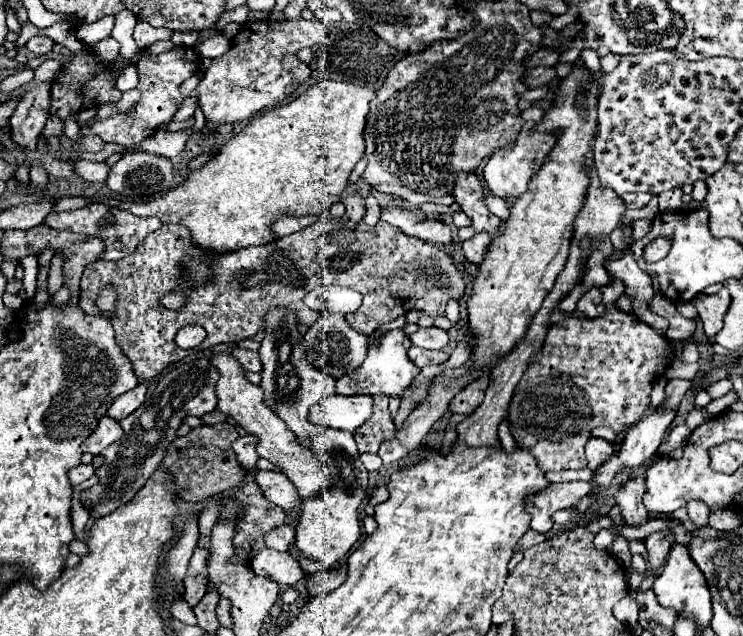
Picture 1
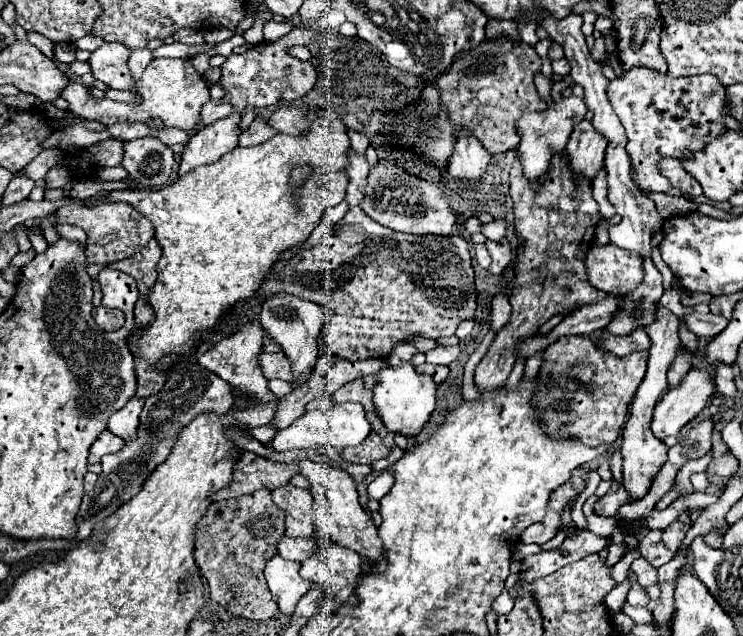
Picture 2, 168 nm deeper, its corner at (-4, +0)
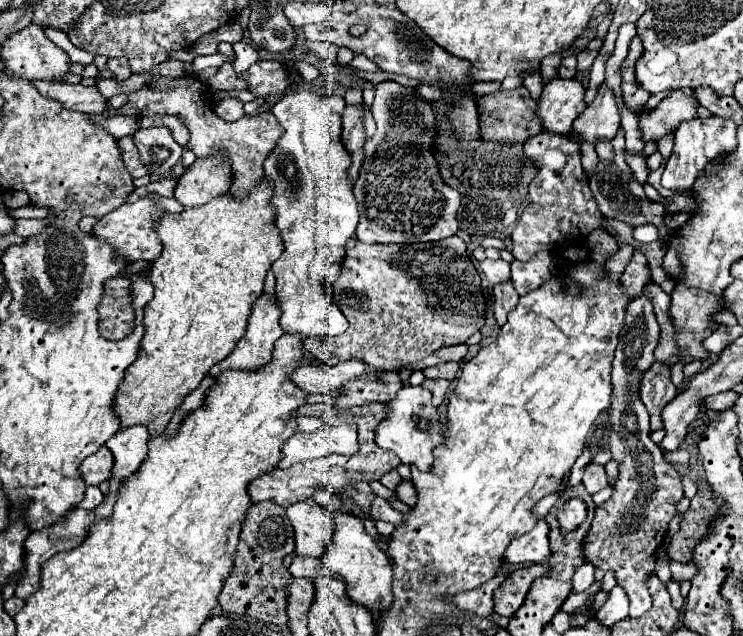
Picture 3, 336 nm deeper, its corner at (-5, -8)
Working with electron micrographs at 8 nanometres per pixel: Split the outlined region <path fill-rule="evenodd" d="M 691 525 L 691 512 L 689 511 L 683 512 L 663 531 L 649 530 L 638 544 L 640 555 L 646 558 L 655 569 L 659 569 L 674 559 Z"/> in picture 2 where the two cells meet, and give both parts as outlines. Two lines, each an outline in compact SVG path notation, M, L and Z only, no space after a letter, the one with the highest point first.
M690 511L683 512L679 518L671 522L671 524L662 531L663 544L665 544L666 548L677 553L691 525Z
M649 530L638 546L640 555L646 558L655 569L664 566L664 564L667 564L667 562L676 556L675 552L666 548L665 544L663 544L661 530Z

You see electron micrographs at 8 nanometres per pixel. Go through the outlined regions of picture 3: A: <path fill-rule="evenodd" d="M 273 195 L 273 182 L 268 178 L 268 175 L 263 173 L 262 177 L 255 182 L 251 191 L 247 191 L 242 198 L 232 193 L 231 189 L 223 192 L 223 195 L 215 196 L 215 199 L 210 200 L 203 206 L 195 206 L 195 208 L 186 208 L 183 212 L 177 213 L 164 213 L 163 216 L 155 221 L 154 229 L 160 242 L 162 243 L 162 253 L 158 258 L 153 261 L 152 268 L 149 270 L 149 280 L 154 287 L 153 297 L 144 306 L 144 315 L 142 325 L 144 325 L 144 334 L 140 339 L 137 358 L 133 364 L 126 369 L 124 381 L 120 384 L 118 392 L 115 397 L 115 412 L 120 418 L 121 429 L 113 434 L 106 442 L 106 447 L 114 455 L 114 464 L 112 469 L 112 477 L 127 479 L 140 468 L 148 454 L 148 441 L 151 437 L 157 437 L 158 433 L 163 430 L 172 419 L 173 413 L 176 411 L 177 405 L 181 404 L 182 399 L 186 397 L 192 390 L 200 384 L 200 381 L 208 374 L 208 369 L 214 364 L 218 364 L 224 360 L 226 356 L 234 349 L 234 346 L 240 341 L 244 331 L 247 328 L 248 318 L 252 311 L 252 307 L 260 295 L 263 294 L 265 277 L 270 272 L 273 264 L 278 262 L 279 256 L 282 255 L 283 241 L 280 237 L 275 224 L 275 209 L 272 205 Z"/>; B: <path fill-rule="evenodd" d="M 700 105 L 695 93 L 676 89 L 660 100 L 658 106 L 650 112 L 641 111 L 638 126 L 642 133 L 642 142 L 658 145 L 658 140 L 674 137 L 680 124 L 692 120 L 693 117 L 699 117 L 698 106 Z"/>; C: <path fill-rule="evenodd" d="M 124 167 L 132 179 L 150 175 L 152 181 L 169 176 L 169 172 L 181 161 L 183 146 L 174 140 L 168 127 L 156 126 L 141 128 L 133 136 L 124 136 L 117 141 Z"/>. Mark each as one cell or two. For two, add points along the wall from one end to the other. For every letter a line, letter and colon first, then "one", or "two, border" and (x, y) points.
A: two, border (121, 428), (127, 425), (143, 424), (147, 428), (150, 437)
B: one
C: two, border (133, 136), (133, 144), (139, 159), (148, 173)

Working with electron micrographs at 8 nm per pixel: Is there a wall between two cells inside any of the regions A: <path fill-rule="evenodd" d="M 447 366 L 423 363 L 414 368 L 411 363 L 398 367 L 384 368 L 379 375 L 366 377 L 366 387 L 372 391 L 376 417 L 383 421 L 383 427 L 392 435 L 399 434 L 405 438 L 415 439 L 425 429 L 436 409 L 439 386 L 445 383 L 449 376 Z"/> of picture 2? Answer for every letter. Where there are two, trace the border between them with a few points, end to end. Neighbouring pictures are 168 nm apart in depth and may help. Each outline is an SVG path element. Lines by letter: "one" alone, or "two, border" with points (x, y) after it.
A: two, border (416, 368), (419, 373), (426, 373), (439, 385)

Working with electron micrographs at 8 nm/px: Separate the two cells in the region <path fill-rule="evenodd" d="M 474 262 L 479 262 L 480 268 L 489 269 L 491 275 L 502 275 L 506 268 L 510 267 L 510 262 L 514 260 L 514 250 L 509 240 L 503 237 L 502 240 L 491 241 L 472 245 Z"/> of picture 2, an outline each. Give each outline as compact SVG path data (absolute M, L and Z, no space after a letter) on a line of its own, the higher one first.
M506 237L498 241L487 240L484 244L492 258L489 272L491 275L500 277L515 258L513 246Z
M475 243L472 245L472 252L474 256L474 262L479 262L478 266L480 266L480 268L490 268L492 264L492 258L484 243Z

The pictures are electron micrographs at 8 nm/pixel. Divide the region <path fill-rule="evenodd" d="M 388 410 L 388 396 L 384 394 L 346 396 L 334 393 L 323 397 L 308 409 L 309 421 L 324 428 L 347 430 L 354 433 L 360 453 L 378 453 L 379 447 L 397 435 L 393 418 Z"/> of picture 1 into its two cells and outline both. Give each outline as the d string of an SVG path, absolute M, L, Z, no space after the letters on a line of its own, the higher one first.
M334 393L308 409L309 421L324 428L355 433L372 415L373 395L346 396Z
M373 395L372 415L354 433L360 453L378 453L379 447L397 435L393 418L388 410L388 396Z

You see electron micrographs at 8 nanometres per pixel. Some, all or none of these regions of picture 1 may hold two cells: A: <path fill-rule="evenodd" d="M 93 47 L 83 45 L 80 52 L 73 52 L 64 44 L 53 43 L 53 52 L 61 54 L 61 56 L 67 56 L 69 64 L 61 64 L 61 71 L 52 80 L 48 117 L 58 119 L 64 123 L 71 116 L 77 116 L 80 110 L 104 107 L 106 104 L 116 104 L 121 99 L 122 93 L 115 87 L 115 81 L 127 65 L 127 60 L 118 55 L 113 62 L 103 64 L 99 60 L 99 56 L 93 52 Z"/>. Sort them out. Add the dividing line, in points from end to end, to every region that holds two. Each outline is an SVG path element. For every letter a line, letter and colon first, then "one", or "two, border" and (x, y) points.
A: one

